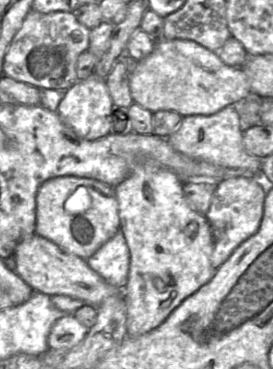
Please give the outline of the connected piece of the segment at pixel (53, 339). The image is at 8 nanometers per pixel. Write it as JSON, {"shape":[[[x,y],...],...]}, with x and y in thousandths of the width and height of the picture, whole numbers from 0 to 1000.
{"shape":[[[242,851],[190,881],[176,908],[176,940],[249,946],[286,935],[315,911],[322,889],[297,878],[267,851]]]}

